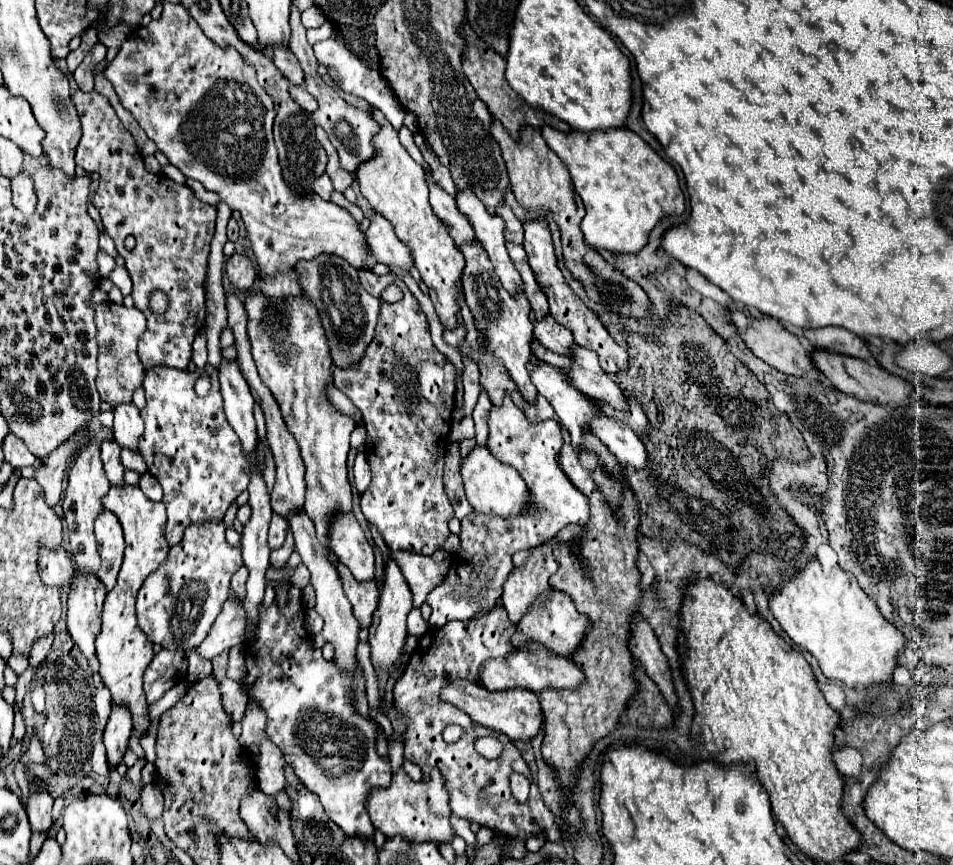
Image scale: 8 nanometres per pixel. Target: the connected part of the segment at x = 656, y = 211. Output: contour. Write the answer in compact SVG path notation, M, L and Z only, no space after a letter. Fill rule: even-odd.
M546 125L542 127L542 137L570 171L574 191L584 203L586 215L580 229L590 247L614 253L636 253L646 245L650 229L654 229L664 215L684 211L684 195L674 167L630 129L562 133Z

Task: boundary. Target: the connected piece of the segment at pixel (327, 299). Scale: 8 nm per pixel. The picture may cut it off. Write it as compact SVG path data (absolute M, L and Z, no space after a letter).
M316 257L314 261L300 261L294 269L298 273L300 287L320 311L334 365L346 367L356 363L368 347L368 343L372 341L380 301L370 297L370 293L362 287L358 279L358 269L342 261L340 257Z

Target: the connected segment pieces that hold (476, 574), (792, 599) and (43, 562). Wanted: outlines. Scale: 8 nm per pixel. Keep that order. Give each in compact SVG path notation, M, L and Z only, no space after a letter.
M506 397L504 405L492 407L488 425L488 449L492 449L494 457L500 461L516 467L528 487L526 513L520 517L502 519L492 513L484 515L480 511L472 511L460 521L460 549L456 553L456 561L460 565L450 567L444 581L426 597L426 603L432 607L430 625L438 629L448 621L474 619L494 609L496 599L502 595L502 585L513 567L512 557L516 551L550 541L568 523L584 525L590 517L586 497L574 489L556 461L558 449L562 447L562 433L556 421L550 419L544 423L530 423L526 421L524 411L516 407L510 397Z
M810 559L784 583L780 591L768 597L770 611L792 643L816 657L826 677L838 679L848 687L868 687L870 683L892 679L896 655L904 649L906 639L882 617L850 571L838 565L824 571L818 559Z
M42 545L38 551L38 569L44 585L54 585L60 589L70 587L70 577L74 575L74 567L70 563L68 553L62 547L48 549Z

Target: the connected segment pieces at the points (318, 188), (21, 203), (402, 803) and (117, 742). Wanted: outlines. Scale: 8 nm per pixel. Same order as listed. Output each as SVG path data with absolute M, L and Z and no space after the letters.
M326 173L314 181L314 191L316 191L322 199L330 199L330 193L334 191L334 187L332 187L332 181L330 181L330 177L328 177Z
M22 169L10 181L12 181L12 201L14 201L14 207L22 209L22 213L26 213L26 217L30 217L30 213L34 213L34 205L36 205L34 185L32 185L30 173L26 169Z
M404 769L392 775L388 789L374 789L368 793L366 811L374 827L378 827L386 837L404 835L410 841L452 841L454 831L450 825L450 805L448 793L444 789L442 775L434 769L424 781L414 781Z
M114 705L108 725L104 729L104 747L106 747L106 757L110 767L118 767L118 763L122 761L124 751L128 749L130 733L132 733L130 711L126 707Z

